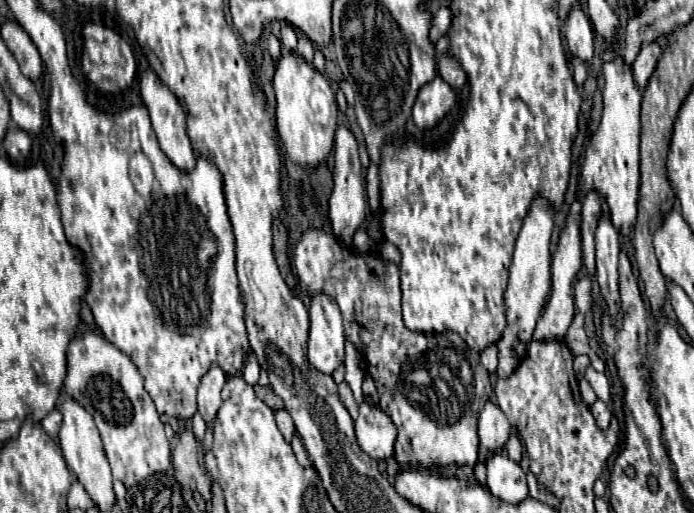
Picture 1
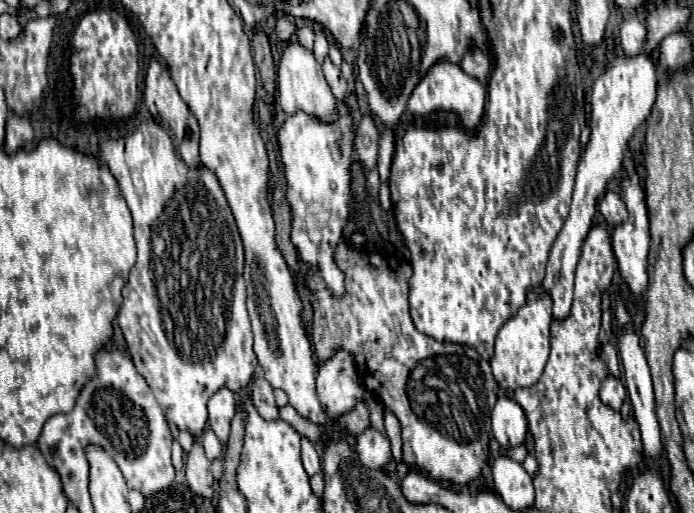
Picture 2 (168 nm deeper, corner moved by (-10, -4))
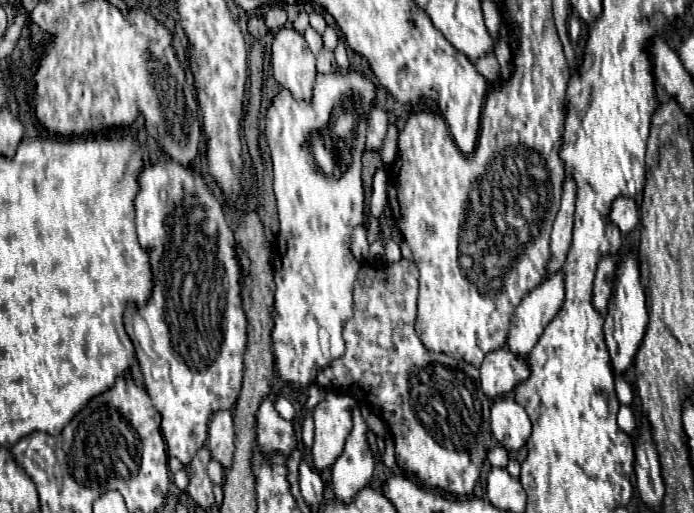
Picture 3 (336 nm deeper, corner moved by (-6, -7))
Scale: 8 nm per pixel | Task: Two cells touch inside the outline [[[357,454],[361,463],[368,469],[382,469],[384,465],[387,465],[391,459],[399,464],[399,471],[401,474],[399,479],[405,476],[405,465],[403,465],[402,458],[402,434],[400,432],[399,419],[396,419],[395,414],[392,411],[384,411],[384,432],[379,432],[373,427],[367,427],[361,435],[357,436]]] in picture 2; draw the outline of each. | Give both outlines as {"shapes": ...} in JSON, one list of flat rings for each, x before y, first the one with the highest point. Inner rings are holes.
{"shapes":[[[386,409,384,411,384,432,386,432,391,442,393,460,399,464,401,474,398,477,402,479,405,476,405,465,403,465,402,458,402,434,400,432,399,419,396,419,392,411]],[[367,427,357,436,356,449,361,463,368,469,382,469,393,459,391,442,386,432,379,432,373,427]]]}

